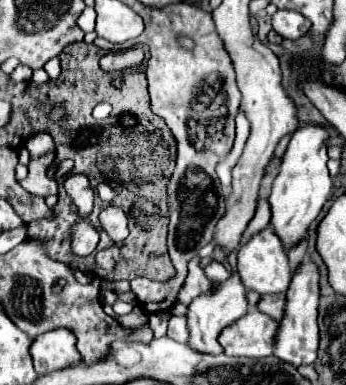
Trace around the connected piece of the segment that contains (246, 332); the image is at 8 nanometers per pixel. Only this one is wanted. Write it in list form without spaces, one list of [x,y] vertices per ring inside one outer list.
[[[256,309],[222,329],[218,342],[224,347],[224,353],[232,357],[268,357],[274,349],[276,327],[278,321]]]

